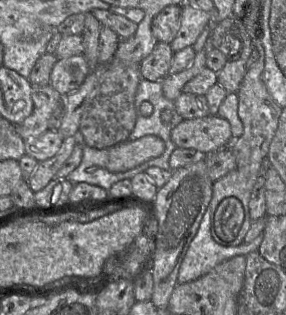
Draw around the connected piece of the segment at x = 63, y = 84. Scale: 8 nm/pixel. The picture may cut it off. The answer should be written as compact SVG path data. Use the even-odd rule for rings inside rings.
M84 55L58 59L51 71L50 86L65 97L82 85L91 70Z

